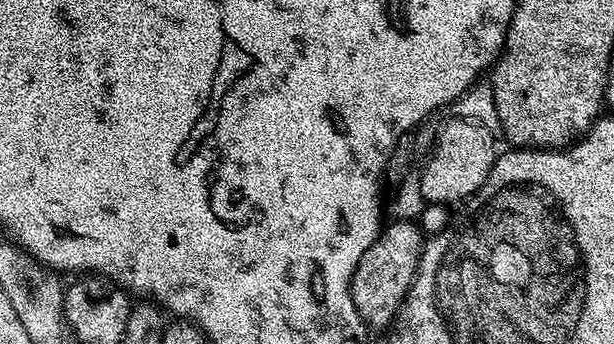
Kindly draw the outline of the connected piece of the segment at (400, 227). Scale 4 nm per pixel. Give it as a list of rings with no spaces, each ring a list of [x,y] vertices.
[[[390,221],[377,235],[377,239],[363,252],[359,264],[353,269],[349,291],[353,302],[366,323],[388,327],[397,317],[397,311],[404,302],[409,283],[421,259],[423,231],[416,221]]]

